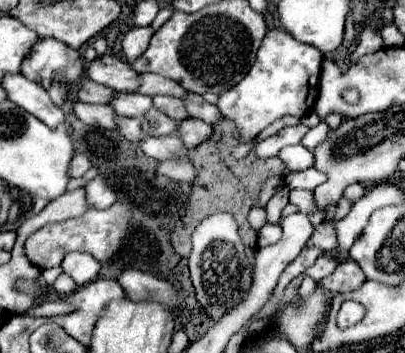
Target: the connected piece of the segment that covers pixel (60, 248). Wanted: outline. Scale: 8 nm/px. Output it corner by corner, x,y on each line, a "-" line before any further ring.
115,201
109,209
103,209
103,211
87,209
81,217
61,221
61,223
51,223
35,231
25,243
25,253
29,261
33,261
35,267
39,269
59,267
63,255
77,251
77,249
91,249
87,253
91,253
97,261
105,263
121,249
121,243
125,241
129,233
129,219
131,219
131,211
127,211
127,207
119,201

